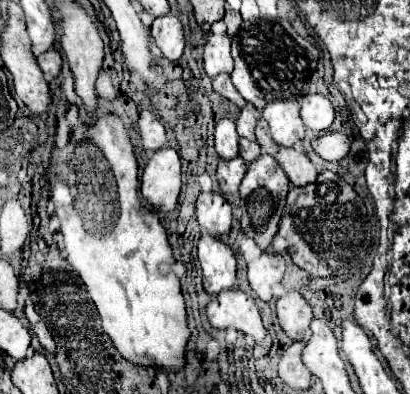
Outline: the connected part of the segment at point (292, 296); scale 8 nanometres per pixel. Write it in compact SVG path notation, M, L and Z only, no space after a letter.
M288 290L286 294L282 294L276 300L276 312L278 312L278 322L280 322L282 330L292 340L304 340L304 342L308 342L312 308L302 298L300 292Z

